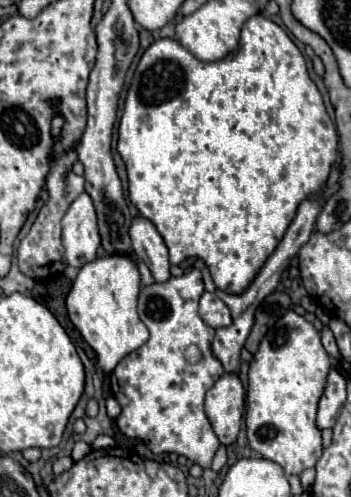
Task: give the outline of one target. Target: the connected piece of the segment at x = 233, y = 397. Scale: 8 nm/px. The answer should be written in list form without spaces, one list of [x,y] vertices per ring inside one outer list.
[[[225,373],[205,397],[205,413],[213,425],[215,435],[223,445],[237,441],[241,415],[245,409],[245,389],[237,375]]]

